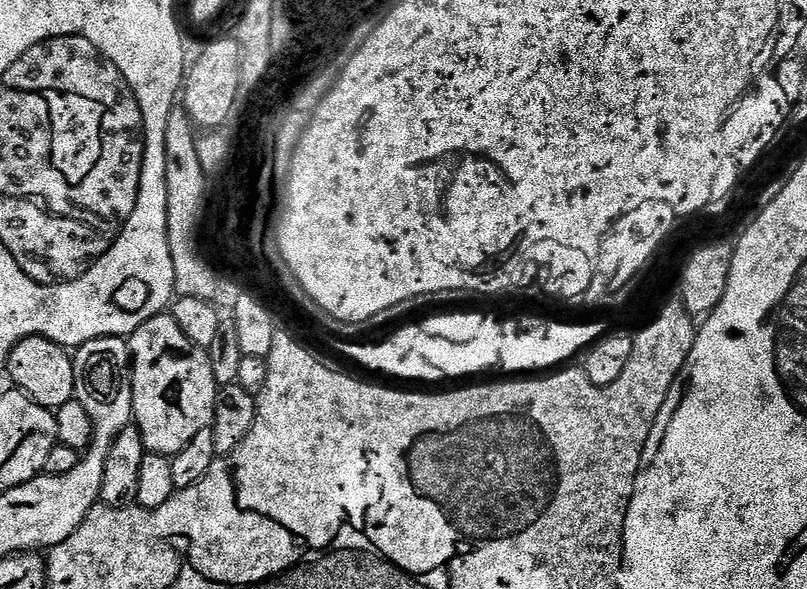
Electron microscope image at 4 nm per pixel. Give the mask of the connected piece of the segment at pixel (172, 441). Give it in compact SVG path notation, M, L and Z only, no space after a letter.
M161 314L150 318L142 326L138 326L138 330L133 332L130 337L130 367L132 370L132 415L134 417L135 431L139 432L140 440L144 444L145 449L149 453L176 458L176 455L199 434L200 431L207 429L214 418L214 410L216 409L216 393L218 385L214 378L214 370L211 369L209 353L202 348L196 348L190 342L190 338L186 338L186 334L182 334L182 330L178 326L175 318L170 314Z

